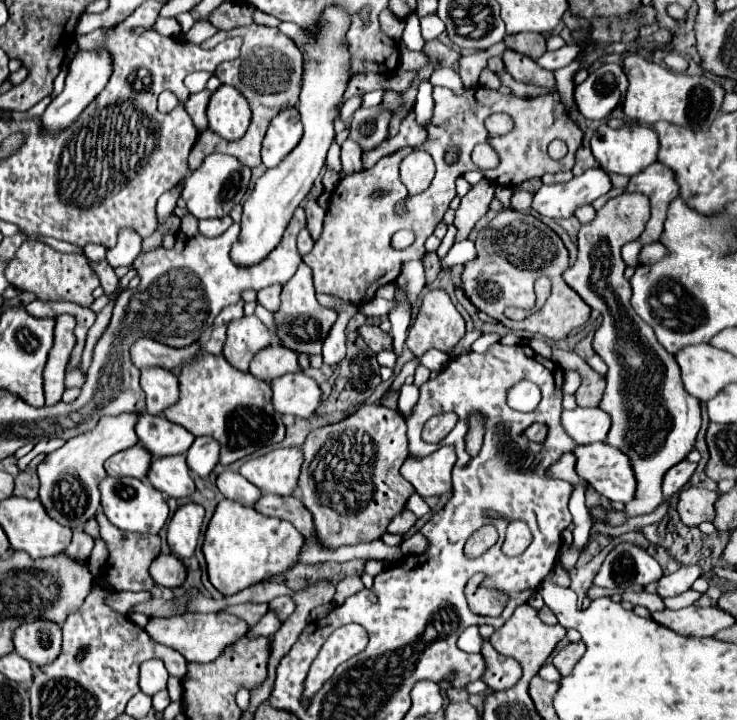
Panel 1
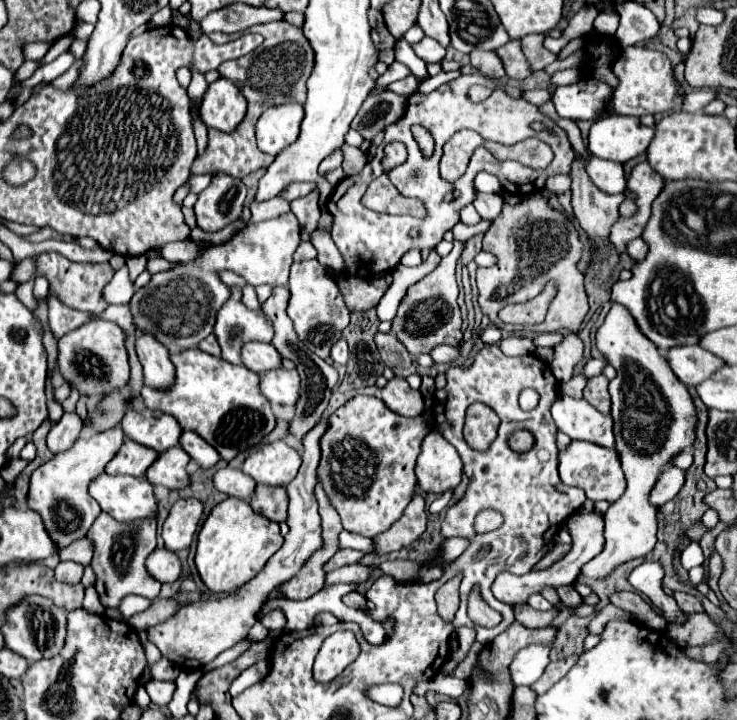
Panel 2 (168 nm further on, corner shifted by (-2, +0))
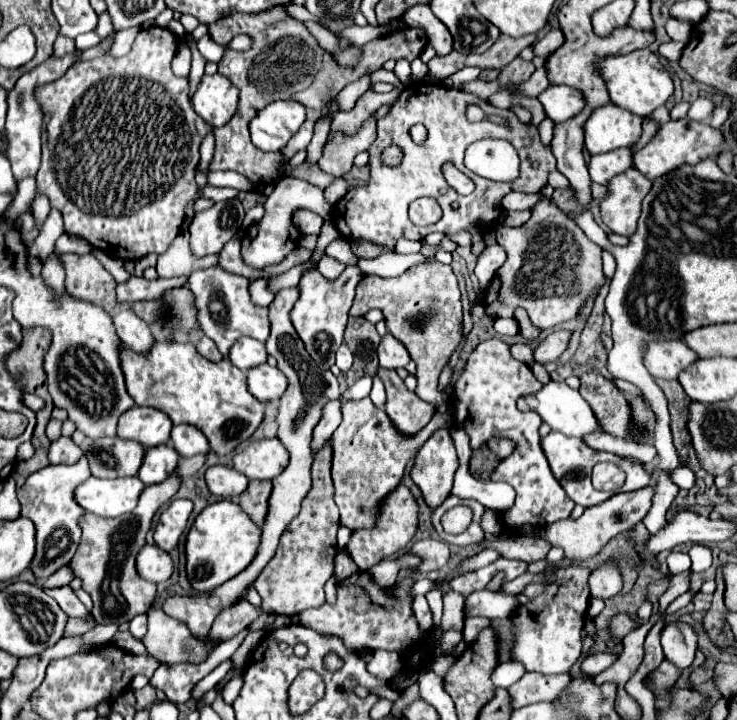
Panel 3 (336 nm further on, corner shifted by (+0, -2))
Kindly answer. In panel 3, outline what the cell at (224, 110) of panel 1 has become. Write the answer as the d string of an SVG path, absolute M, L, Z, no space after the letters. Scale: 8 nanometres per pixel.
M205 74L191 98L195 112L213 128L219 128L231 120L237 110L237 100L239 90L221 74Z

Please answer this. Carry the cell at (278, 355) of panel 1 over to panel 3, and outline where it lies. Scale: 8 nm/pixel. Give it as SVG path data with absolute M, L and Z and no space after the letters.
M239 338L229 352L229 360L239 366L239 370L247 372L249 368L267 362L267 350L265 344L251 340L251 338Z

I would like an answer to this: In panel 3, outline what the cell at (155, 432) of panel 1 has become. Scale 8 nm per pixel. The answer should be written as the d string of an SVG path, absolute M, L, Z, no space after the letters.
M133 406L119 418L117 436L125 440L137 440L145 448L159 446L169 442L173 422L165 412L157 412L155 408Z

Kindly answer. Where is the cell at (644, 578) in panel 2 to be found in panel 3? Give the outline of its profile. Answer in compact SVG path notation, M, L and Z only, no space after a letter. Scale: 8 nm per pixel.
M675 622L663 630L661 648L665 660L685 670L691 666L693 656L697 652L697 636L689 624Z

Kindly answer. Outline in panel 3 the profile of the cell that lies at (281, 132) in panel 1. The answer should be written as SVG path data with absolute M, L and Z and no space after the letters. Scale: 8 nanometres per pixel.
M277 100L267 104L249 122L251 140L259 150L277 152L305 122L305 106L293 100Z

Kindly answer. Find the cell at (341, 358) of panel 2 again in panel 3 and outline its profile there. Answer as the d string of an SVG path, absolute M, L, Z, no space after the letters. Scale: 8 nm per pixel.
M341 344L337 350L337 368L345 374L353 366L353 352L347 348L347 344Z

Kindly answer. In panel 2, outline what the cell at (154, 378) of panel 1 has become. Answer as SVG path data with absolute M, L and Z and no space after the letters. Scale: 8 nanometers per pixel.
M143 332L137 338L135 350L137 350L139 362L143 366L145 386L149 386L153 390L171 388L175 382L175 368L173 368L169 350L147 332Z

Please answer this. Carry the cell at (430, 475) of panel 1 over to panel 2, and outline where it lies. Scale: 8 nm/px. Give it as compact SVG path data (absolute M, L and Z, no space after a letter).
M431 432L423 440L415 474L421 490L443 494L461 482L463 462L457 450L445 438L441 438L441 434Z

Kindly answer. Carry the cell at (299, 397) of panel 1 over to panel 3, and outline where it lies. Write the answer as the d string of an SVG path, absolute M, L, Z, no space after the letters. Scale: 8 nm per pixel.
M259 364L247 372L247 388L259 402L279 400L287 388L285 374L269 364Z

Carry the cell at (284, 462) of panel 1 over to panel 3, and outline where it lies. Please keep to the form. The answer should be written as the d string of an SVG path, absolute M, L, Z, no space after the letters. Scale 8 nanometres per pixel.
M279 438L255 440L233 458L233 468L249 480L273 480L285 470L287 464L289 452Z

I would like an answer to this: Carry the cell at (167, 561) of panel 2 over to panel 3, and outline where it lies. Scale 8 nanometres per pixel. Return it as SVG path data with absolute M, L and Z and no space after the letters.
M145 544L137 554L137 572L141 578L149 582L165 582L173 574L173 562L167 552L157 548L155 544Z

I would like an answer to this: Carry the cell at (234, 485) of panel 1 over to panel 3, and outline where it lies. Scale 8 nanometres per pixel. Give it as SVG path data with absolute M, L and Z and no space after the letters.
M211 466L205 472L205 482L211 494L221 498L237 498L247 488L247 478L229 466Z

